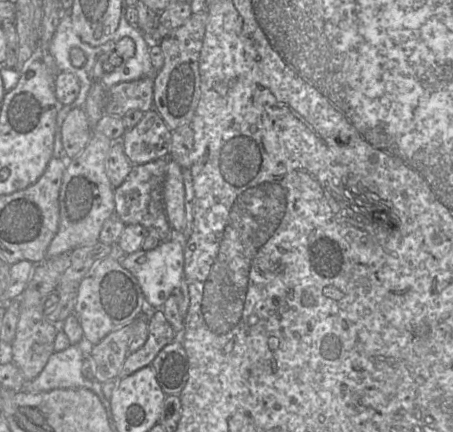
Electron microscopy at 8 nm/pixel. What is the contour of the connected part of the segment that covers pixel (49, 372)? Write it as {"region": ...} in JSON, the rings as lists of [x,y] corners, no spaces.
{"region":[[[78,344],[70,345],[63,351],[52,353],[40,374],[25,385],[27,393],[38,393],[53,389],[86,388],[93,391],[110,409],[110,400],[102,391],[103,383],[83,376],[82,365],[85,355]]]}

